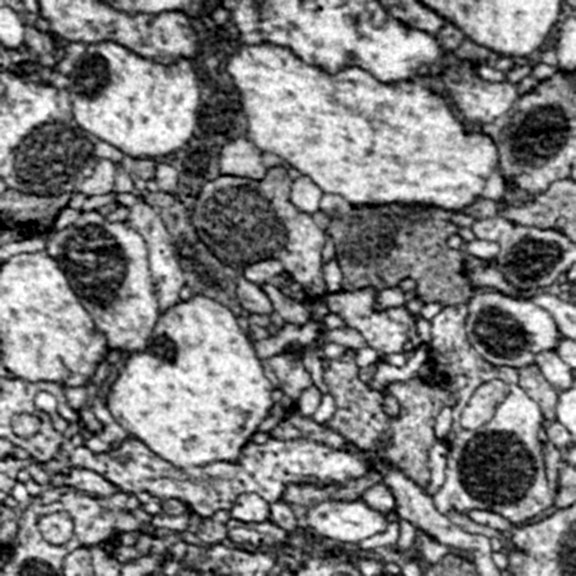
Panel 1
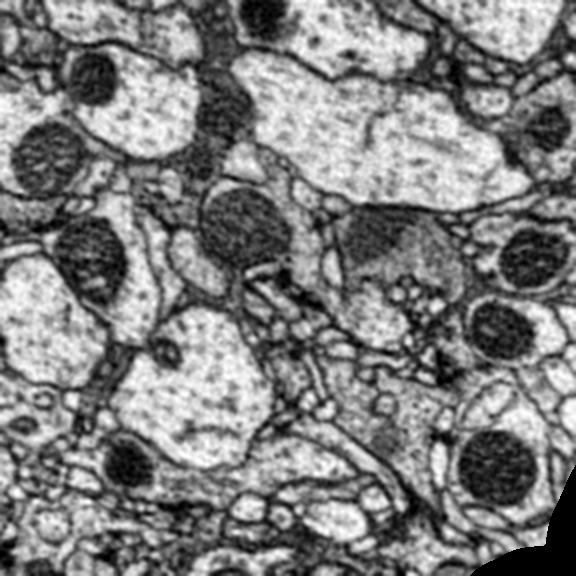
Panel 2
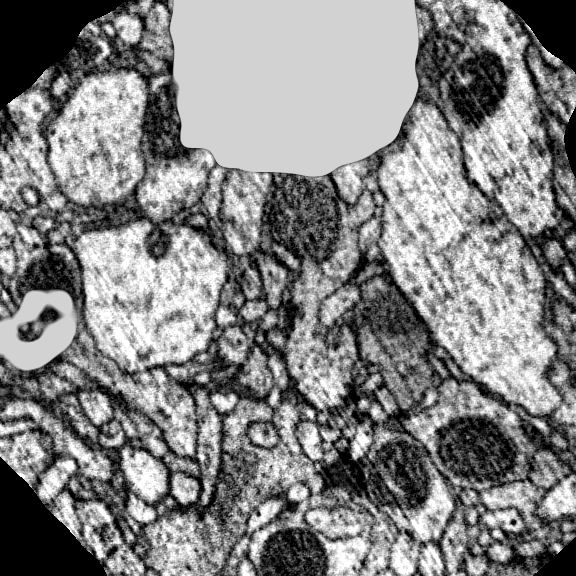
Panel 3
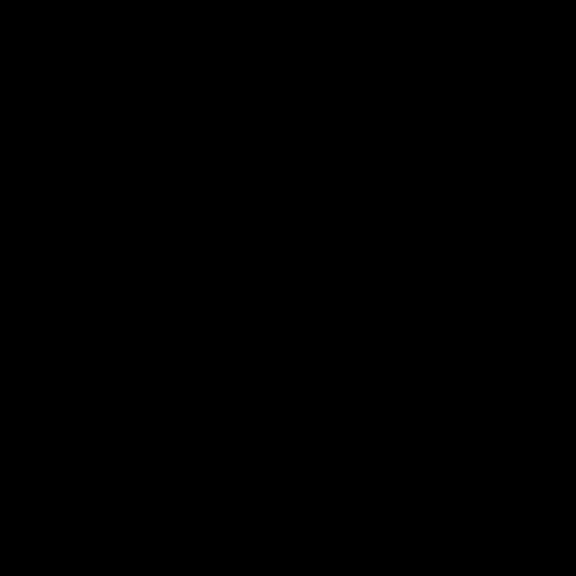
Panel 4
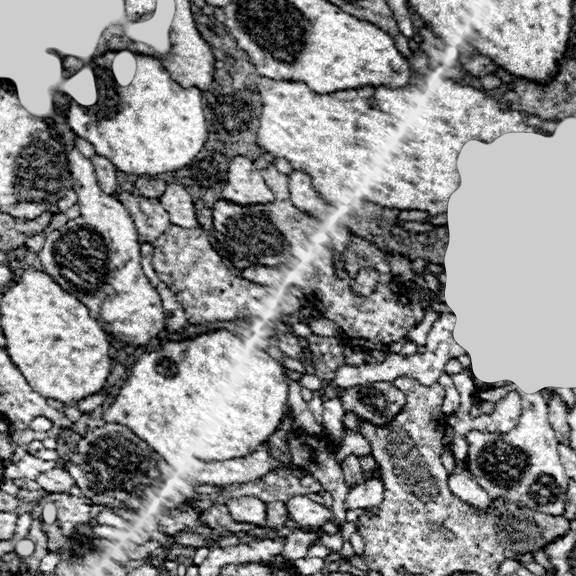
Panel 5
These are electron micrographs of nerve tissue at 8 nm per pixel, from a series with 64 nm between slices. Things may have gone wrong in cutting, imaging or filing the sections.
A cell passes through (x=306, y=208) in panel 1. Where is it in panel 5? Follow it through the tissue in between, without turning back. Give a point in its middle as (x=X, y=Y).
(x=302, y=192)

